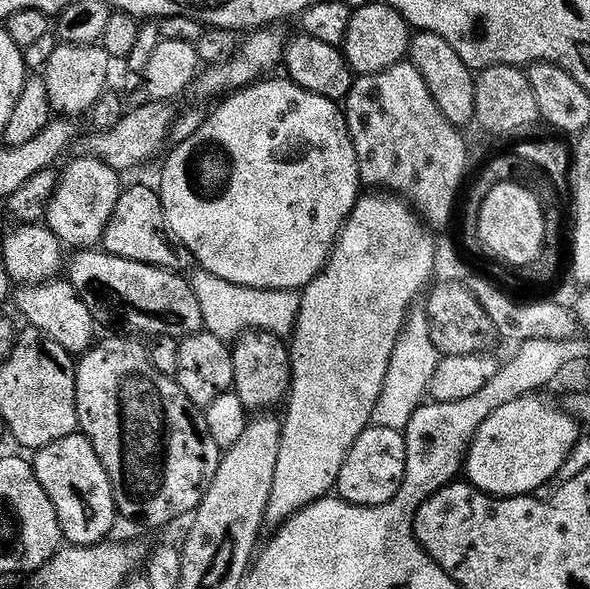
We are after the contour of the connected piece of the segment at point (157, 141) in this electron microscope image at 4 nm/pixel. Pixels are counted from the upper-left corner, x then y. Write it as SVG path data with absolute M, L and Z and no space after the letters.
M147 102L141 108L136 108L133 110L125 111L124 115L116 121L115 124L110 128L88 130L88 133L79 133L76 138L73 139L71 143L71 151L76 156L90 156L97 160L106 162L106 166L110 166L115 172L121 174L127 174L131 168L136 168L144 160L148 159L150 156L154 155L156 151L159 150L160 146L163 144L164 140L169 137L169 132L172 128L172 123L174 121L174 113L172 114L173 105L168 102Z

